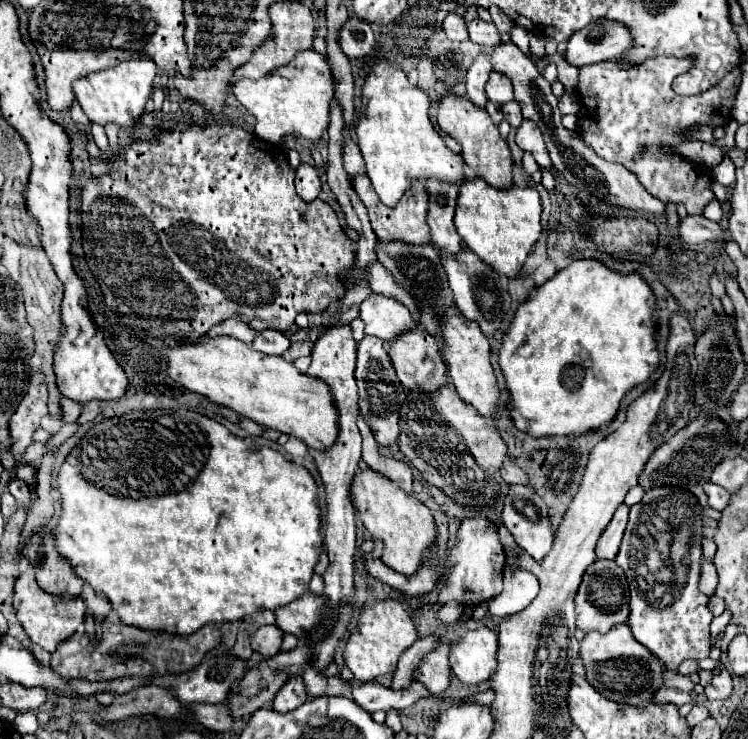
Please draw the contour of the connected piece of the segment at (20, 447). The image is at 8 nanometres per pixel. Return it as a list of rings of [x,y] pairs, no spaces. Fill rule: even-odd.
[[[37,373],[27,399],[21,401],[17,413],[9,421],[11,439],[13,439],[11,451],[15,459],[19,459],[25,453],[25,447],[33,443],[31,435],[39,427],[39,421],[43,415],[47,415],[47,387],[45,387],[43,375]]]

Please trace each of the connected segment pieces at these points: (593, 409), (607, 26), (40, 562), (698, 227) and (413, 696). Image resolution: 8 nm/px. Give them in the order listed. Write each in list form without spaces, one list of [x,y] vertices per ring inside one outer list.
[[[577,259],[569,267],[559,271],[553,279],[549,279],[547,283],[537,287],[535,295],[529,297],[525,303],[521,303],[519,309],[515,311],[515,317],[513,317],[509,329],[505,331],[505,337],[503,337],[503,343],[501,343],[501,349],[499,349],[499,367],[501,367],[501,373],[507,381],[509,391],[513,395],[511,405],[513,405],[513,411],[521,417],[521,419],[513,419],[515,427],[523,433],[529,433],[531,437],[573,435],[573,433],[583,435],[587,431],[595,431],[595,429],[607,425],[609,421],[613,421],[625,393],[629,389],[633,389],[635,385],[647,381],[649,375],[659,365],[659,353],[657,353],[657,343],[655,343],[655,337],[653,337],[653,319],[651,319],[653,309],[655,309],[655,295],[649,289],[649,285],[643,281],[641,275],[637,275],[637,273],[619,275],[619,273],[607,269],[603,263],[599,263],[595,259]]]
[[[599,19],[569,37],[565,61],[573,67],[611,61],[631,45],[633,43],[629,37],[629,29],[625,29],[621,23]]]
[[[45,531],[45,535],[33,535],[23,551],[29,563],[35,567],[35,579],[45,593],[59,595],[63,599],[81,597],[83,581],[73,577],[73,569],[69,569],[67,561],[59,561],[57,549],[53,549],[53,535]]]
[[[687,215],[679,221],[679,237],[685,243],[705,243],[705,241],[721,241],[723,231],[719,223],[713,223],[701,215]]]
[[[375,681],[353,683],[353,701],[359,707],[363,707],[367,713],[403,709],[405,705],[413,705],[417,699],[421,699],[423,693],[425,693],[425,689],[421,687],[421,683],[413,683],[405,689],[383,687]]]

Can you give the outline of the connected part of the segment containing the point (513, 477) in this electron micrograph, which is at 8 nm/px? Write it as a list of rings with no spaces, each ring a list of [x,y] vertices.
[[[505,461],[505,463],[503,463],[503,467],[501,467],[501,477],[503,477],[503,481],[507,481],[507,483],[527,485],[525,473],[521,473],[521,469],[517,469],[517,465],[513,465],[511,461]]]

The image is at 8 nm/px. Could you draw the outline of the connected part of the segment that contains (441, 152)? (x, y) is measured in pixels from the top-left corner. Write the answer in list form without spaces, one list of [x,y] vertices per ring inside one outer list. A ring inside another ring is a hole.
[[[377,59],[365,77],[355,135],[365,159],[367,175],[385,205],[395,205],[415,179],[425,181],[437,177],[449,183],[463,181],[465,163],[461,155],[447,149],[429,121],[429,97],[417,85],[409,83],[407,73],[401,67],[387,59]]]

